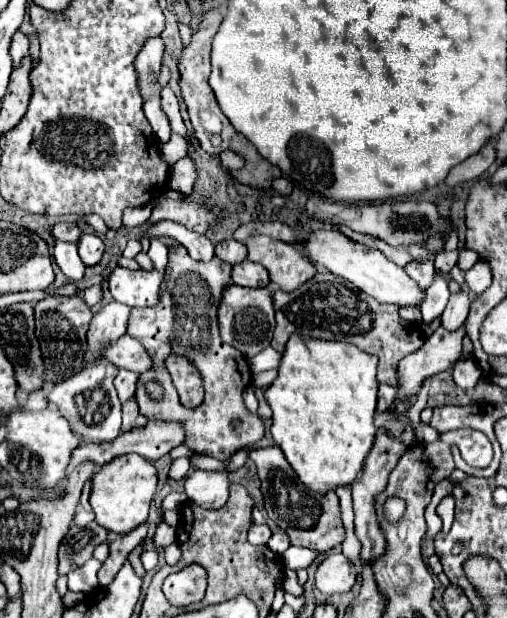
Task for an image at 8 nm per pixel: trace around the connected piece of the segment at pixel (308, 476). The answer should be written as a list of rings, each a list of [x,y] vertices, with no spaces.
[[[291,334],[281,354],[277,378],[265,390],[265,400],[273,410],[271,434],[275,438],[275,444],[283,450],[299,480],[311,490],[327,492],[327,488],[349,486],[361,472],[365,456],[375,438],[373,414],[377,404],[377,365],[377,356],[367,354],[357,346],[351,346],[349,342]]]

